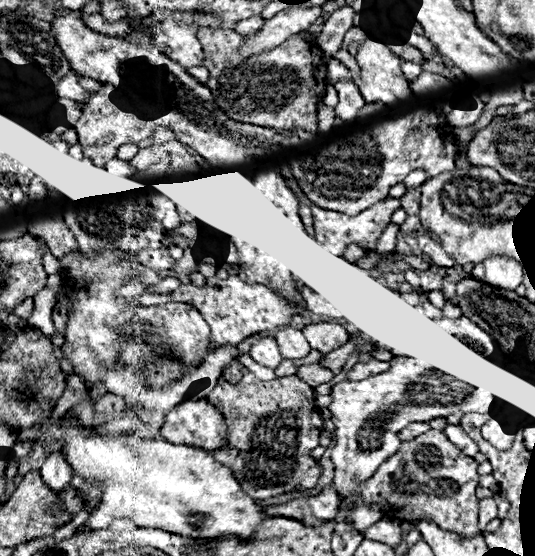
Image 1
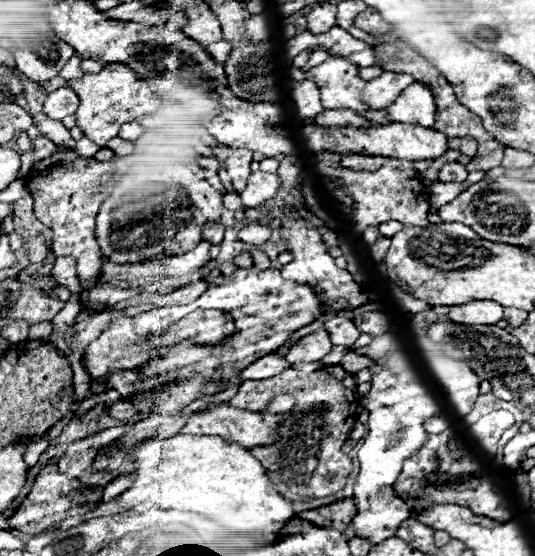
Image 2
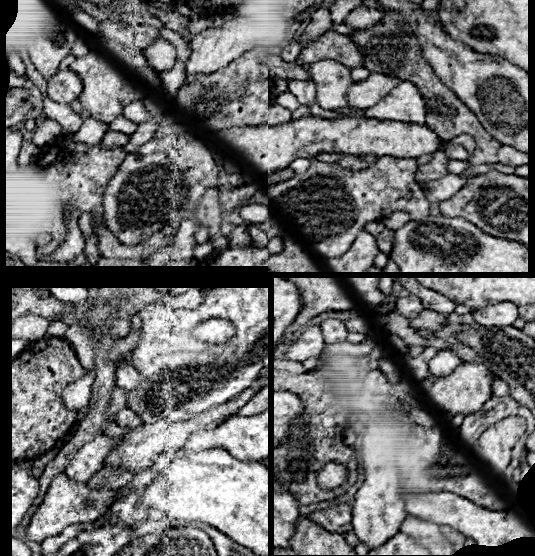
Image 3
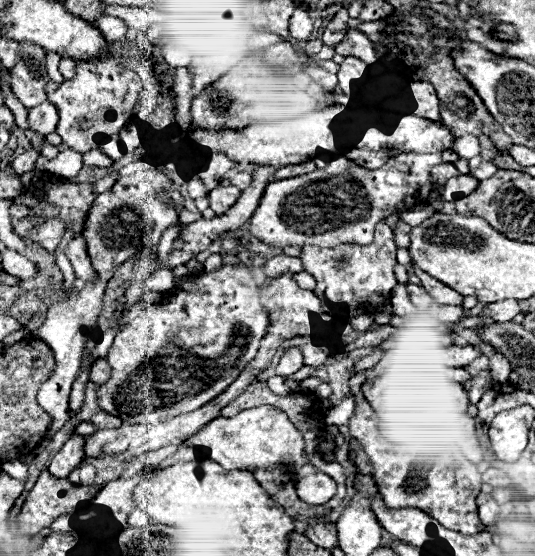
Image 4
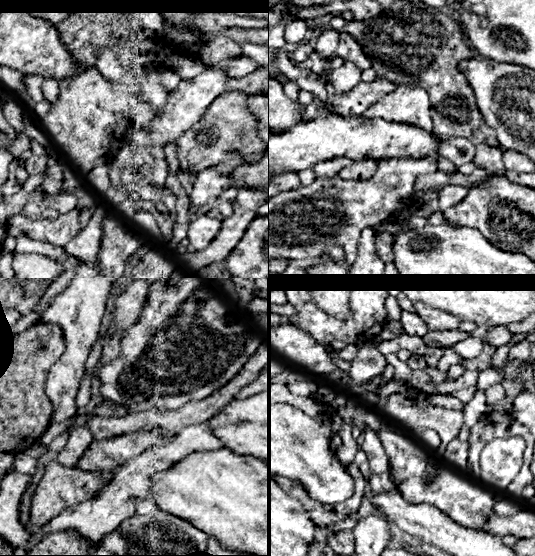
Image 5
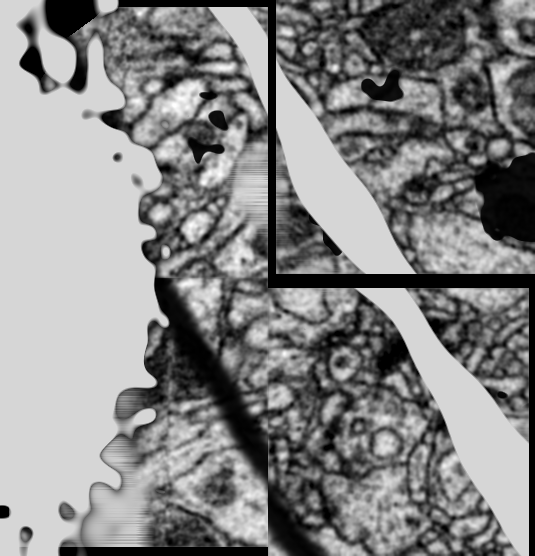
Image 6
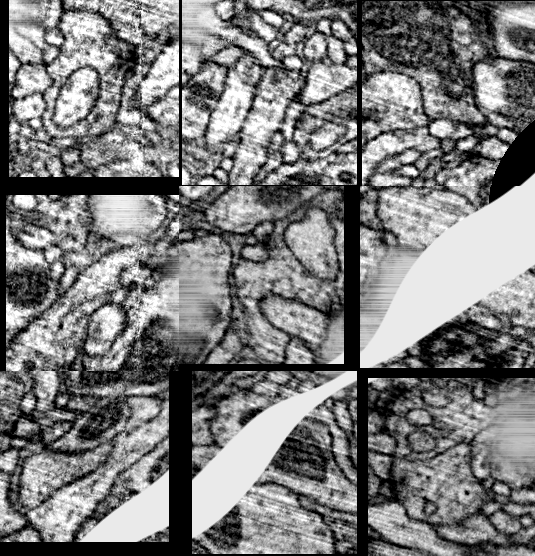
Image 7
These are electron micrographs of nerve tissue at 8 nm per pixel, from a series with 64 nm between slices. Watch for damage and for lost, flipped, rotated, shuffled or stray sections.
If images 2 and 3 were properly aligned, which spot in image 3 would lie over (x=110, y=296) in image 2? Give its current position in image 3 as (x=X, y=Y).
(x=123, y=298)

